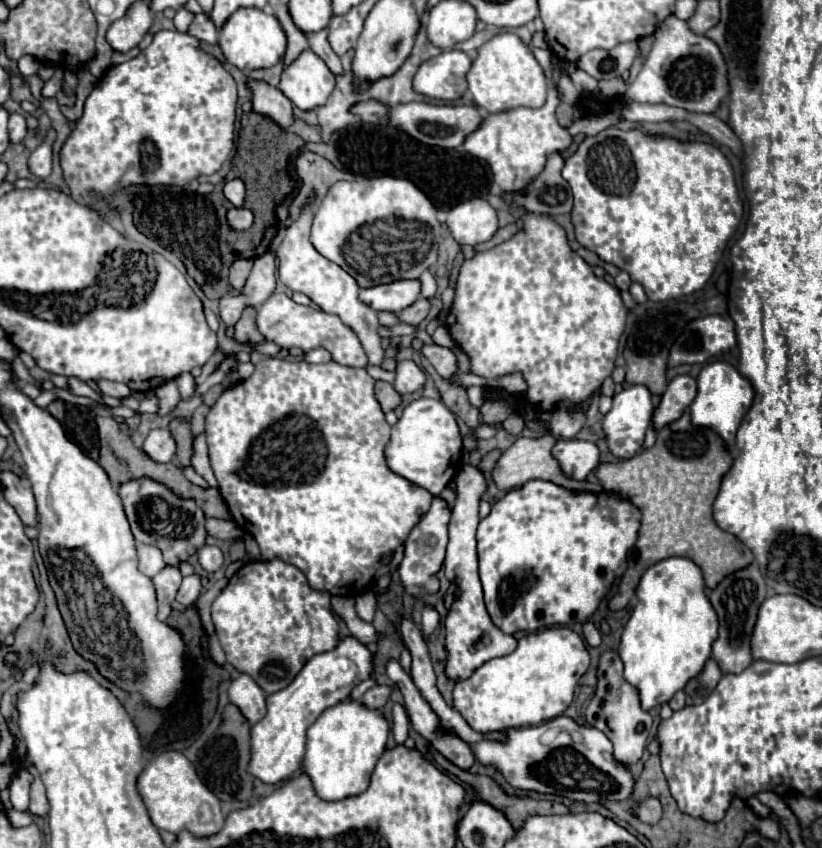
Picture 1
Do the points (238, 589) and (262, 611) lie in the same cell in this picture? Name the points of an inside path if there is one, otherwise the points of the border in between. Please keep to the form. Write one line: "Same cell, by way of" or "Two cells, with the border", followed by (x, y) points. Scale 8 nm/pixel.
Same cell, by way of (248, 602)

